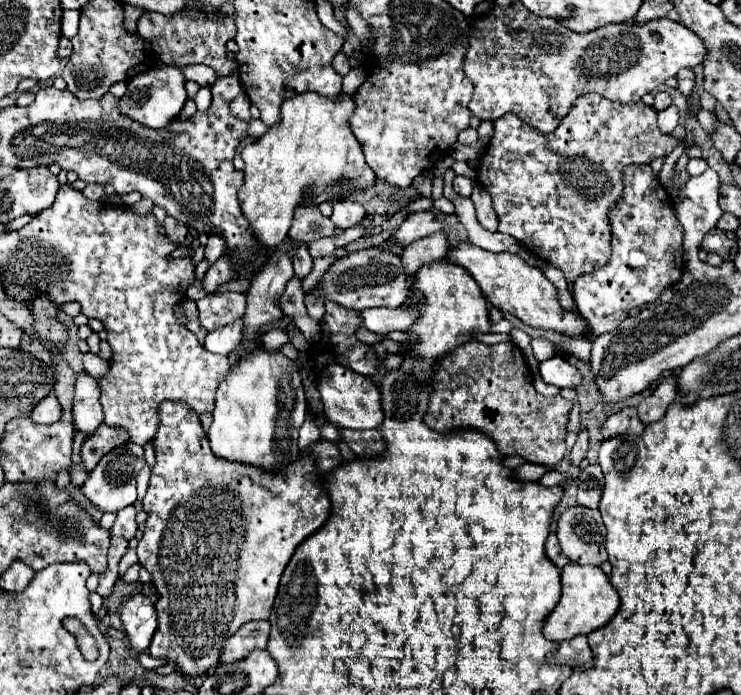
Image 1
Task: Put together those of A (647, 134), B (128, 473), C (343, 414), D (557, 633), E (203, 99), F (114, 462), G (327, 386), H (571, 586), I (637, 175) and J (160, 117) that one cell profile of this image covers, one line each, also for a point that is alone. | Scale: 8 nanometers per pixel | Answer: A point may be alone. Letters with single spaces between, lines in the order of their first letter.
A
B F
C G
D H
E
I
J

